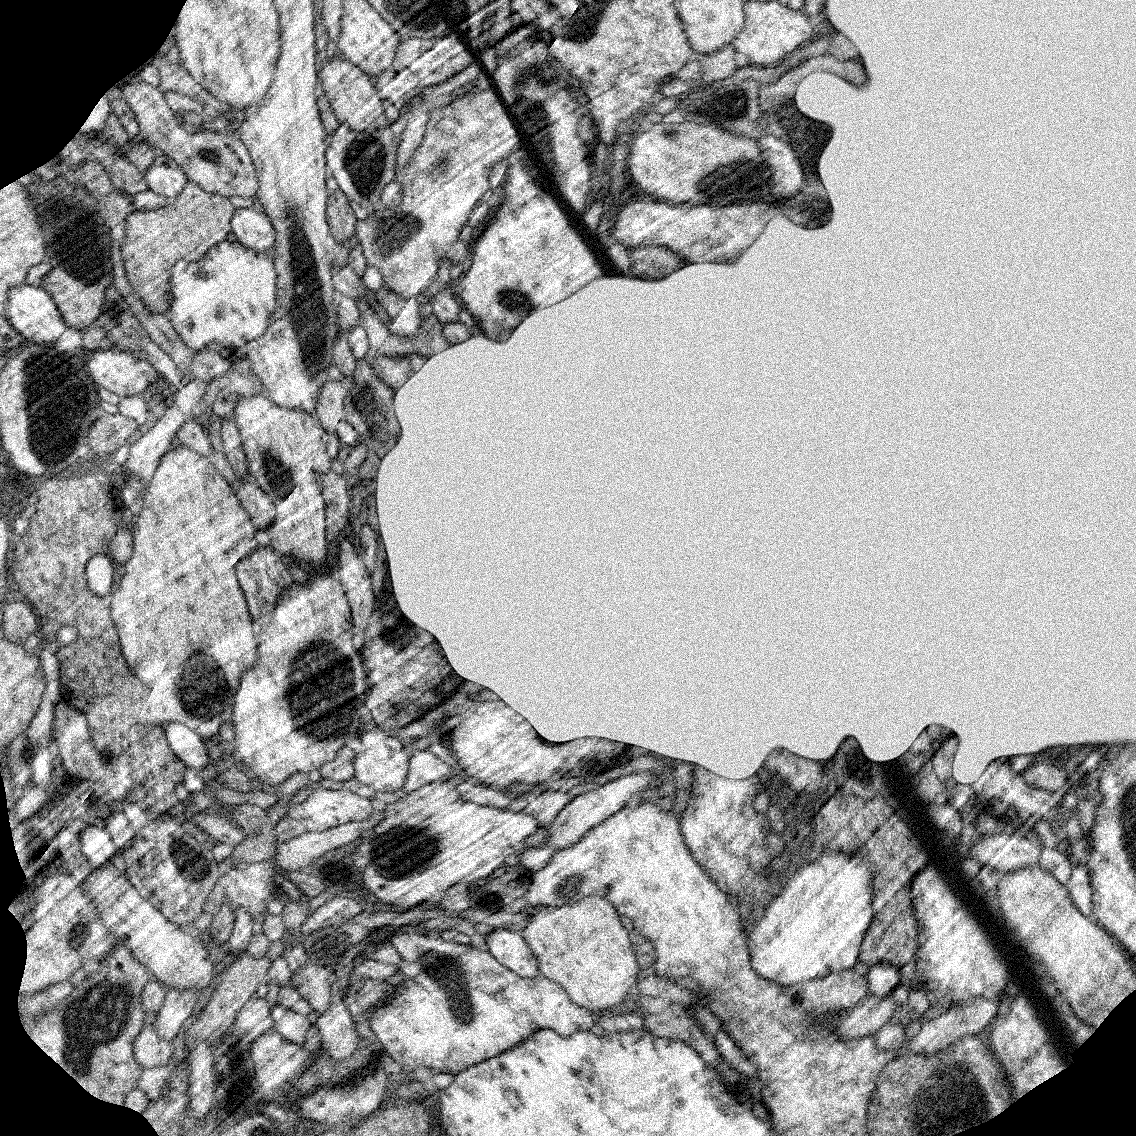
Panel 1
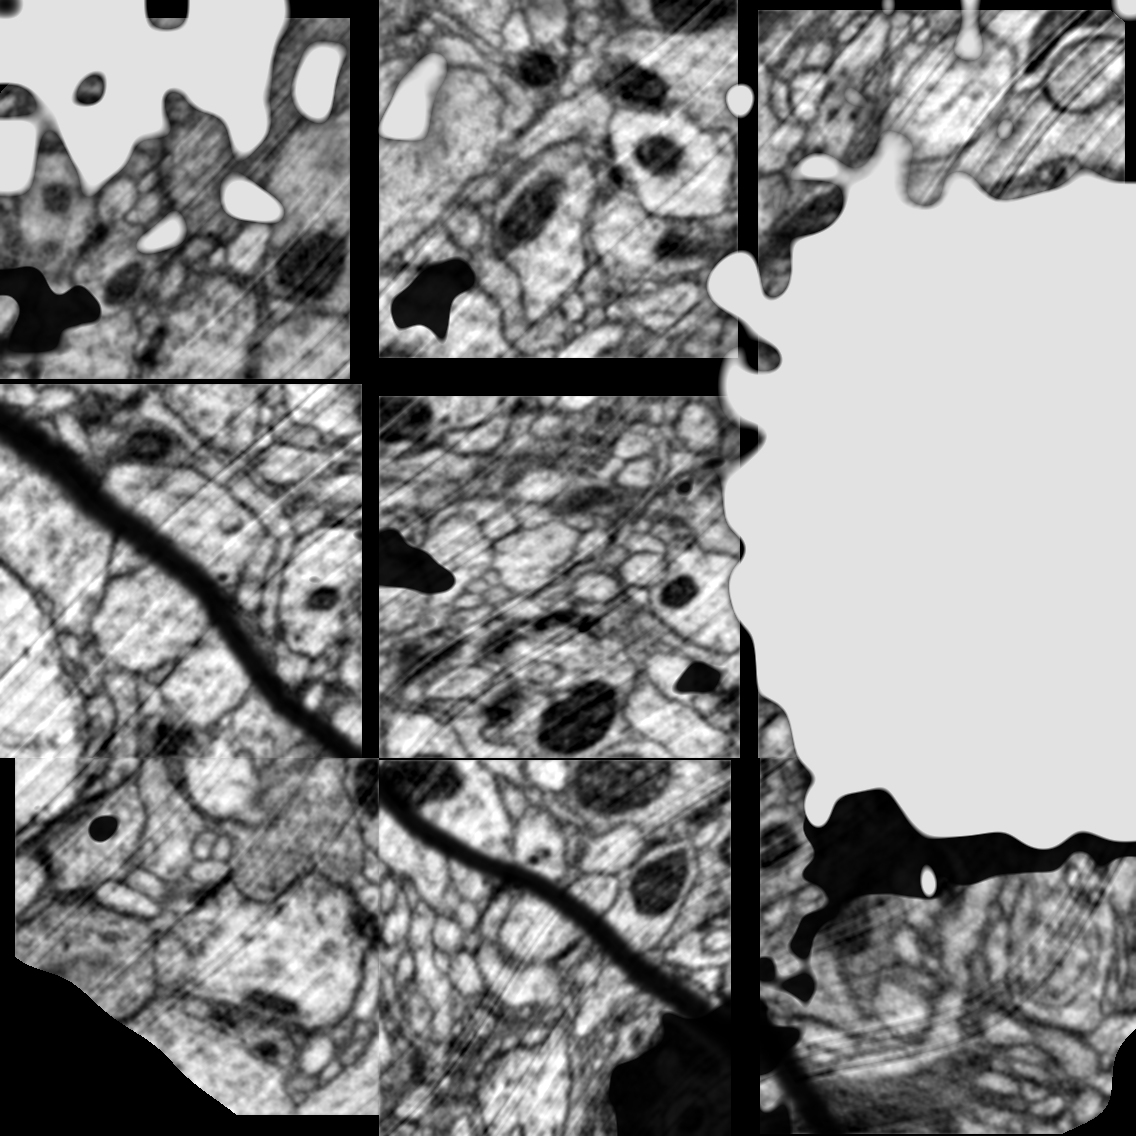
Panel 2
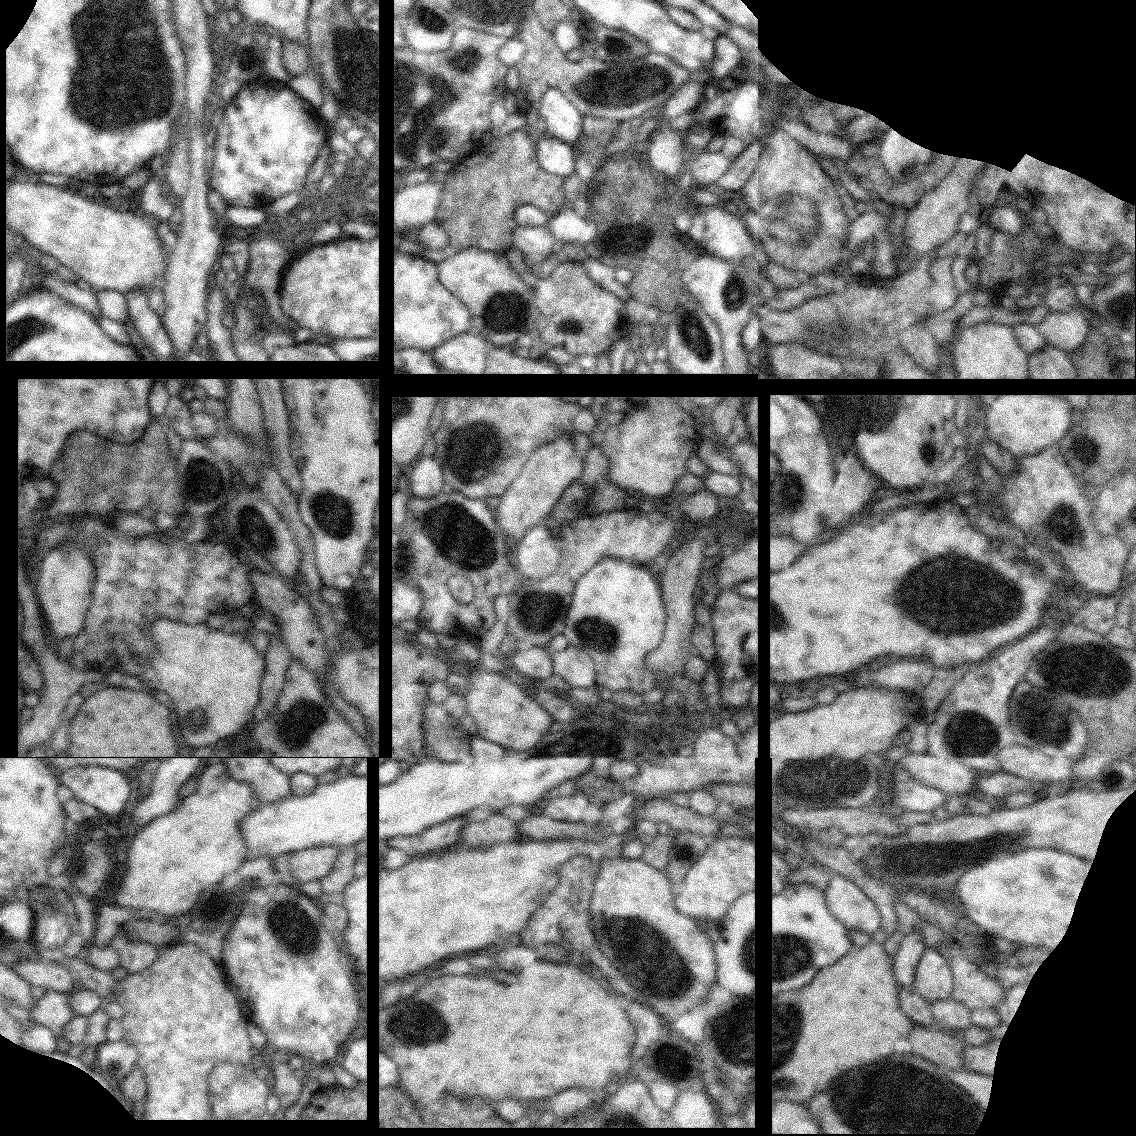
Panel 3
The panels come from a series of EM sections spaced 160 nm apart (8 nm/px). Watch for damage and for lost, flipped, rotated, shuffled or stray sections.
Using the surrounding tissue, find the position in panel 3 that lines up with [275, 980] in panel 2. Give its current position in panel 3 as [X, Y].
[29, 349]

